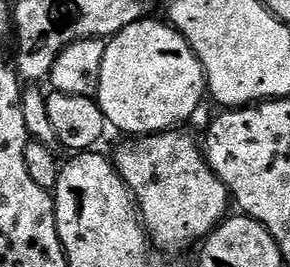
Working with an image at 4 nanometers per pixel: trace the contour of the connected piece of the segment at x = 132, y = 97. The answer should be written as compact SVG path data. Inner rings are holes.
M141 19L130 23L113 37L107 38L102 55L102 75L98 100L104 120L109 126L121 129L124 135L151 135L175 130L183 121L196 113L196 108L206 101L206 82L202 63L194 55L186 39L171 24Z

